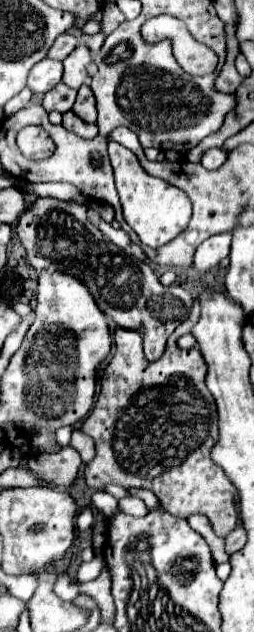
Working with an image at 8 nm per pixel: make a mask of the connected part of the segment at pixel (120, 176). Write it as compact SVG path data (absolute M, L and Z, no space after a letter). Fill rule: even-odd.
M109 141L107 147L109 159L116 177L116 189L120 195L120 203L124 209L126 223L138 233L140 241L148 247L160 247L172 241L176 235L180 235L190 221L190 199L178 191L178 187L158 181L156 177L148 175L138 162L132 151L120 144Z

